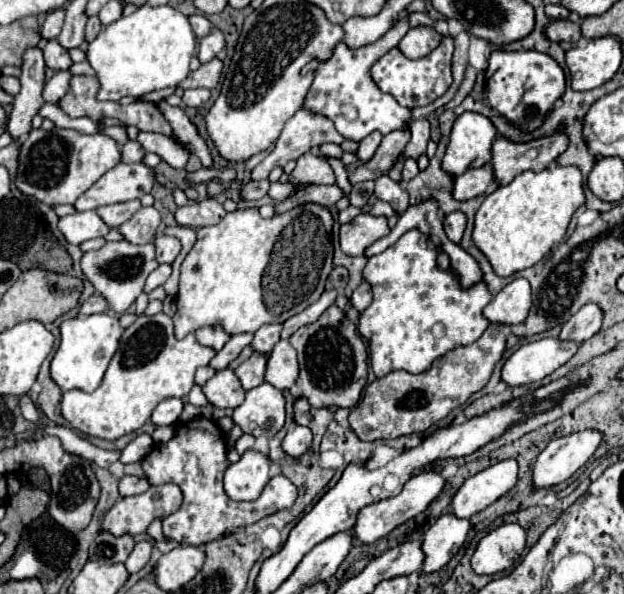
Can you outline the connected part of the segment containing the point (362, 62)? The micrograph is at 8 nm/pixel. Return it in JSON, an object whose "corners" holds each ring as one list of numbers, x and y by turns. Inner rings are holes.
{"corners":[[409,17,401,19,391,31,387,31,379,41,359,47,359,49,349,49,343,43,337,45,333,57,325,63,313,61,305,71,315,71,315,81,307,93,305,107,313,113,323,113,329,117,337,131,351,141,361,141,367,137,371,131,379,131,383,135,397,131,397,129,409,129,411,125,411,111,401,107,391,95,385,95,373,81,371,81,371,67,381,55,385,55,389,49,397,47,399,39,409,31]]}

